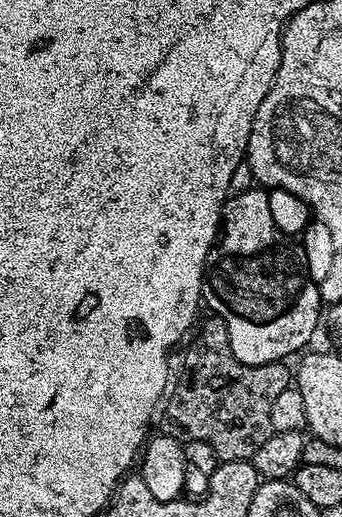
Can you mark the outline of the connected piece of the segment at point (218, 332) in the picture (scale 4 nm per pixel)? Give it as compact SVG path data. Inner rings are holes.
M210 315L209 320L202 319L196 329L197 337L189 344L185 357L181 360L181 369L176 369L171 383L159 405L160 431L166 436L174 436L176 440L188 442L198 440L207 442L215 450L218 461L248 460L273 436L271 426L271 406L279 393L291 384L291 372L281 362L272 364L244 364L235 358L231 350L231 338L227 334L227 326L220 316Z

